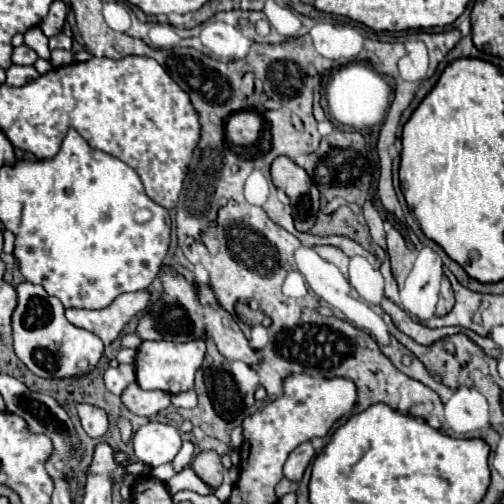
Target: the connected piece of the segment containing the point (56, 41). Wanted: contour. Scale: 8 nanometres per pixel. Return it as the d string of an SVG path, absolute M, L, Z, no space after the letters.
M58 32L56 36L50 38L50 50L54 48L62 48L62 50L70 50L72 48L72 38L66 36L64 32Z

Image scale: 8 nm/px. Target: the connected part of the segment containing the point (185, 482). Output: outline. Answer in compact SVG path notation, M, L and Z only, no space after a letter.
M188 466L186 470L182 470L180 474L172 476L172 478L168 480L166 488L168 488L170 496L174 496L174 494L180 492L180 490L192 490L192 492L198 492L198 494L212 494L212 492L214 492L212 488L208 488L208 484L204 484L204 482L196 476L196 472L192 472L190 466Z

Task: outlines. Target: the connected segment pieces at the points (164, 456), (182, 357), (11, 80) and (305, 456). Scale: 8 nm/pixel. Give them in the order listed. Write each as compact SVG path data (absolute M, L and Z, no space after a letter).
M162 422L144 424L132 438L134 456L138 462L156 468L160 464L168 464L182 448L180 432Z
M194 340L188 344L176 342L142 342L136 354L136 380L142 390L162 390L168 394L188 392L194 386L194 374L200 370L206 354L206 344Z
M12 64L8 70L6 70L6 84L8 86L24 86L32 80L36 80L40 74L36 72L34 66L16 66Z
M310 442L300 444L296 450L290 452L290 456L288 456L286 464L284 464L284 476L286 476L288 480L292 480L292 482L300 482L306 466L308 466L310 460L312 460L312 456L314 456L312 444L310 444Z

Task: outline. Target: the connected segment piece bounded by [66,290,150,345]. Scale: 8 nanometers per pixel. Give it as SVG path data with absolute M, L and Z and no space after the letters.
M144 290L144 292L118 296L108 308L102 310L68 308L66 318L70 324L94 332L105 345L110 345L119 337L122 328L148 306L148 302L150 302L150 294Z

